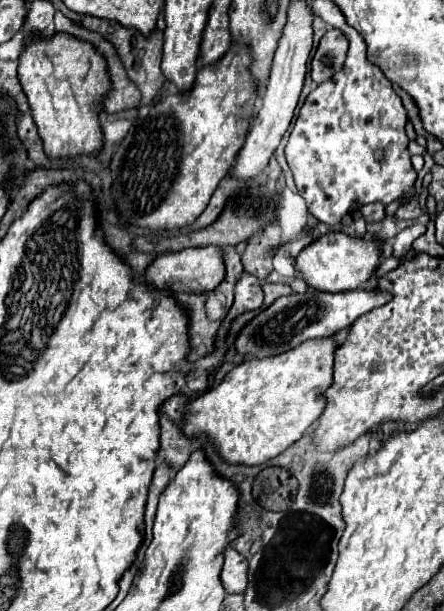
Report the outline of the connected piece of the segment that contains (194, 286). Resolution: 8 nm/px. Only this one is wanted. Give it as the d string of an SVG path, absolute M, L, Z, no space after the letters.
M192 247L176 253L160 255L146 271L146 277L160 289L172 289L174 293L206 293L216 289L224 279L224 259L220 259L220 247Z

